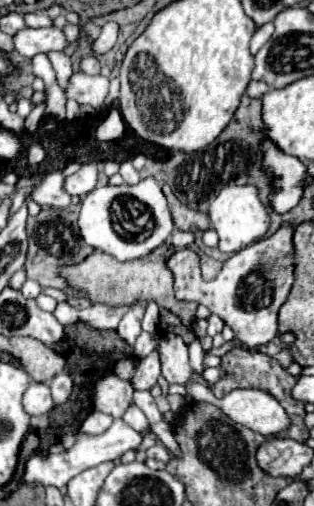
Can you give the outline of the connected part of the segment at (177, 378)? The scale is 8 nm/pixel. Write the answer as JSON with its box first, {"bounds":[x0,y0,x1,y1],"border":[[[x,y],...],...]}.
{"bounds":[158,333,190,383],"border":[[[168,333],[160,337],[158,343],[160,363],[162,363],[162,377],[168,383],[188,383],[190,381],[190,365],[188,365],[188,347],[176,333]]]}

